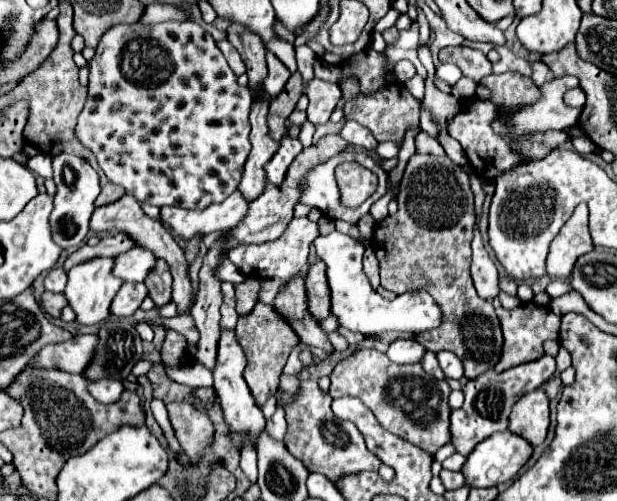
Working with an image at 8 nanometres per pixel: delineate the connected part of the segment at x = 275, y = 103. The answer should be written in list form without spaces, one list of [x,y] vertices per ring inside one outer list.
[[[296,71],[290,81],[286,83],[284,91],[270,101],[270,111],[268,111],[268,127],[270,127],[270,137],[280,139],[286,133],[286,119],[294,111],[300,95],[304,93],[302,85],[302,75]]]

